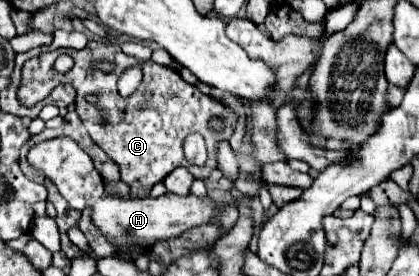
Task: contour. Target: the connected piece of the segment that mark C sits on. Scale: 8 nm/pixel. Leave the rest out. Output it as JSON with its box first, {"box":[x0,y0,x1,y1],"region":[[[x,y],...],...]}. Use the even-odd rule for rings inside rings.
{"box":[18,41,238,199],"region":[[[90,41],[80,51],[76,51],[76,49],[64,49],[64,51],[74,57],[74,67],[64,75],[54,71],[54,59],[60,55],[60,49],[40,53],[38,57],[32,57],[24,63],[22,81],[18,87],[18,101],[20,101],[20,105],[34,107],[44,97],[48,97],[56,85],[70,83],[78,93],[76,113],[80,115],[80,119],[82,119],[86,131],[90,133],[90,137],[94,139],[94,143],[100,145],[108,153],[108,157],[120,167],[122,181],[130,187],[132,199],[148,197],[154,183],[162,181],[166,177],[166,173],[174,171],[176,167],[186,167],[196,179],[208,179],[208,175],[214,169],[218,169],[216,153],[218,153],[220,141],[216,141],[216,135],[208,129],[208,119],[218,115],[218,117],[224,117],[232,127],[236,127],[238,113],[232,107],[224,105],[222,101],[218,101],[210,95],[204,95],[202,91],[198,91],[196,85],[186,83],[180,77],[180,73],[176,73],[174,69],[170,69],[166,65],[158,65],[154,61],[138,61],[136,57],[122,53],[120,47],[116,47],[116,45]],[[98,61],[112,63],[112,71],[104,73],[102,69],[94,67],[94,63],[98,63]],[[136,63],[144,71],[142,85],[130,97],[122,97],[116,89],[116,81],[126,67],[136,65]],[[88,93],[98,93],[100,99],[96,105],[86,101]],[[190,133],[200,133],[206,139],[208,161],[202,167],[190,165],[184,157],[182,143],[184,143],[184,137]]]}

